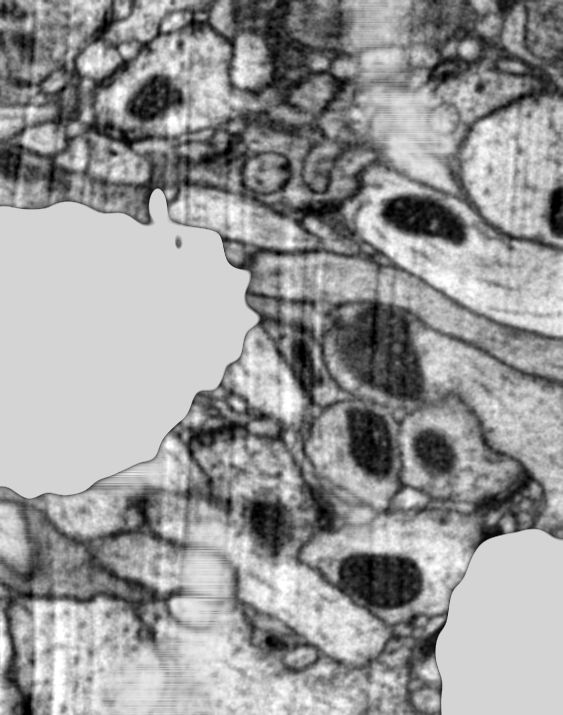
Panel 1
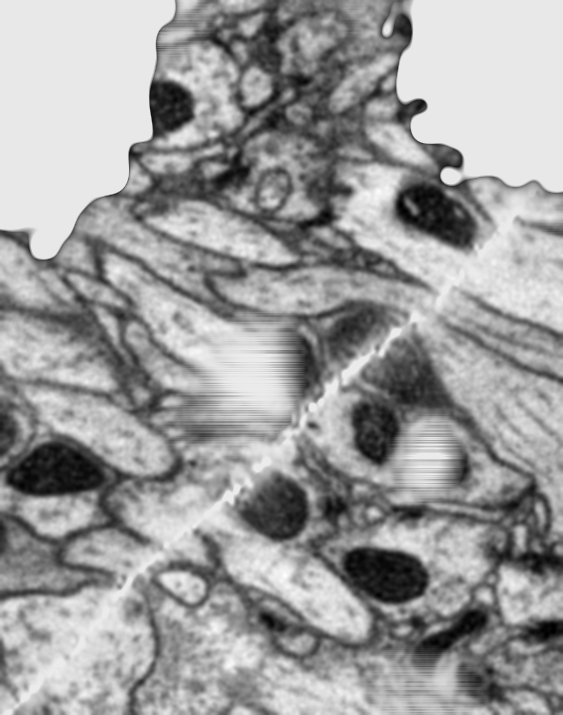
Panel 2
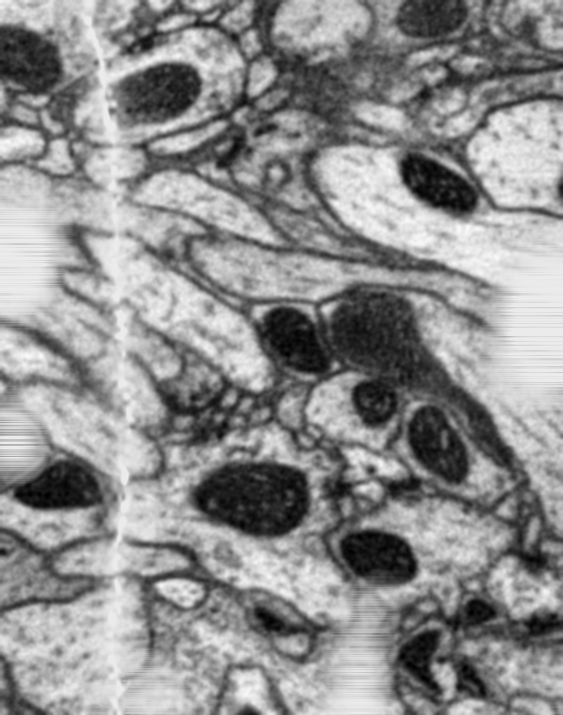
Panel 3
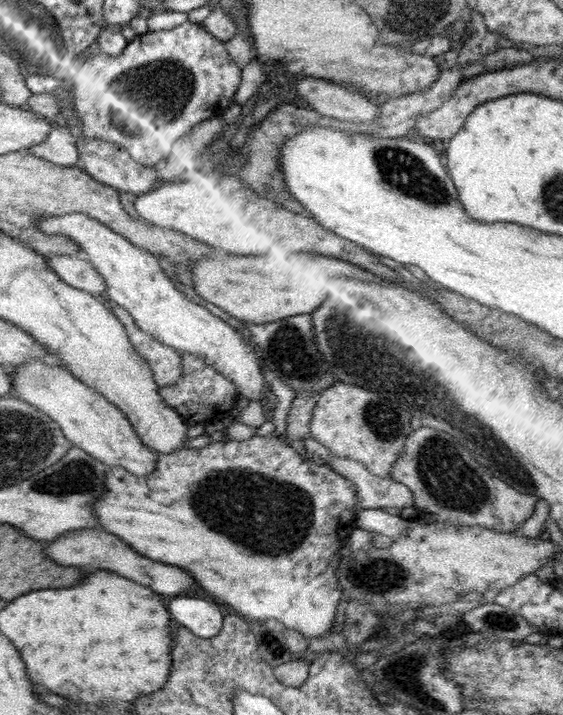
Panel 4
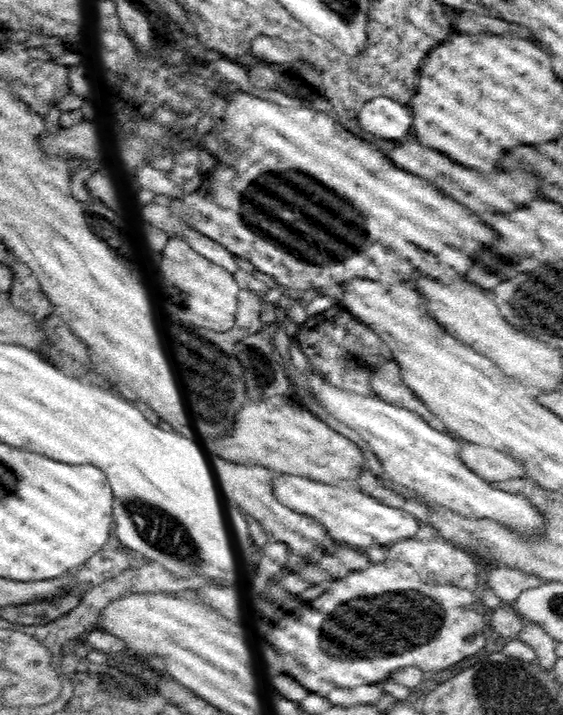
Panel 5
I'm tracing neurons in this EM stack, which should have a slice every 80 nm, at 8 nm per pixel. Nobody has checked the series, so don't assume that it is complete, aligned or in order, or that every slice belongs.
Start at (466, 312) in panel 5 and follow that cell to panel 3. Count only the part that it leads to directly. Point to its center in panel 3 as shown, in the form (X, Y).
(88, 430)

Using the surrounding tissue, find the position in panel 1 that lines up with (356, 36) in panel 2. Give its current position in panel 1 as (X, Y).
(370, 33)

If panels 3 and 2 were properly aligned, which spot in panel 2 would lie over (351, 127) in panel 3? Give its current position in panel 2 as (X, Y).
(341, 138)

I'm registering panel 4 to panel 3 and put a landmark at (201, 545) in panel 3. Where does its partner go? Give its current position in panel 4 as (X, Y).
(213, 563)

